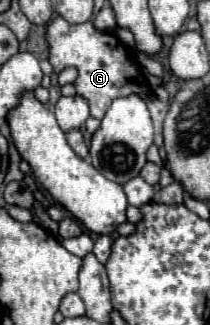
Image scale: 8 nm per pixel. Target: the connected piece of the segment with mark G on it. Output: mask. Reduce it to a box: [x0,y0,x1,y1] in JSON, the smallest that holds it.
[47,16,151,118]

